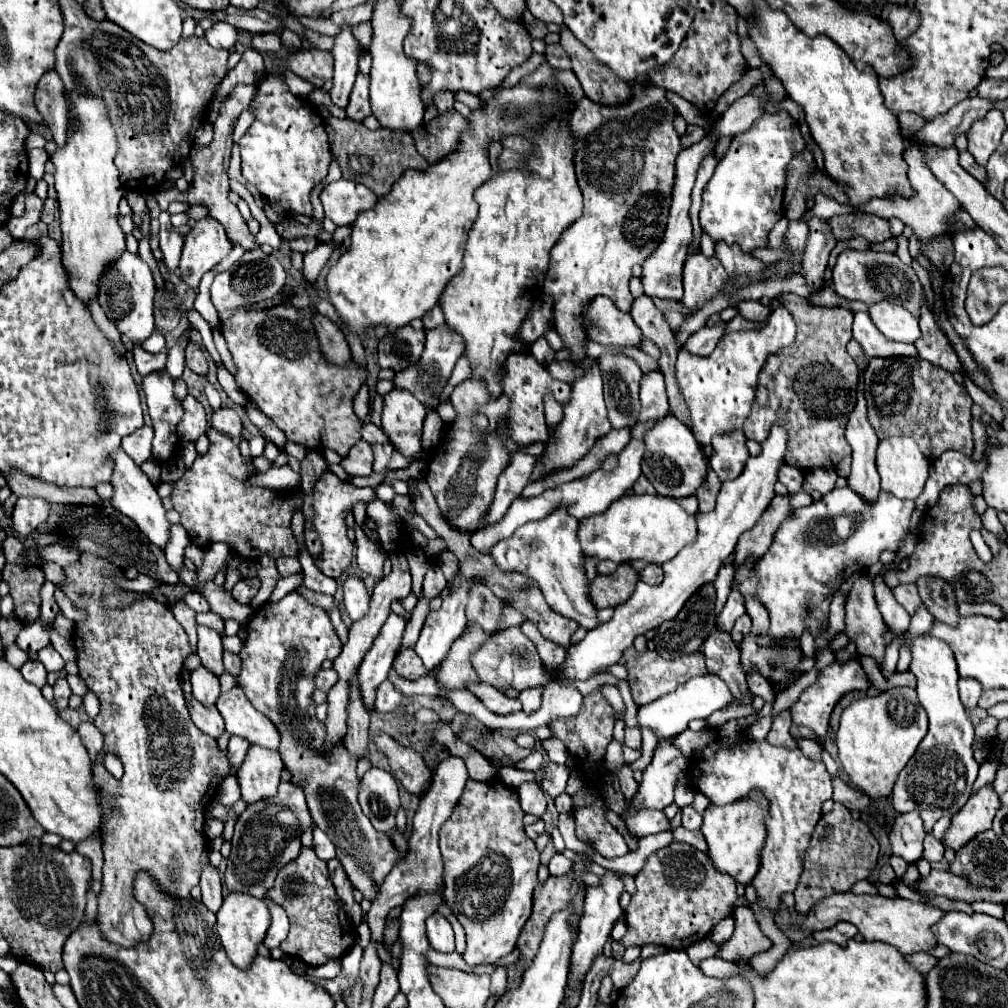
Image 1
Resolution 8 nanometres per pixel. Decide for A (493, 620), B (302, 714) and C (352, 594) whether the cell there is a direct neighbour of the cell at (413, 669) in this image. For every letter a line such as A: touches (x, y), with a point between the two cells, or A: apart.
A: apart
B: apart
C: apart

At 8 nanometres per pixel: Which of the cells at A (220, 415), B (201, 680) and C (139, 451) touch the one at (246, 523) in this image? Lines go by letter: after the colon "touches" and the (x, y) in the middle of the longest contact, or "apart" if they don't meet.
A: touches (224, 434)
B: apart
C: apart

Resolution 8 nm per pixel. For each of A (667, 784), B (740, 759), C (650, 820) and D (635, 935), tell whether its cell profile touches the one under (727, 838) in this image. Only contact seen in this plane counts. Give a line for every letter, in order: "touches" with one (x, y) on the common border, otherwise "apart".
A: apart
B: touches (762, 823)
C: apart
D: touches (718, 870)

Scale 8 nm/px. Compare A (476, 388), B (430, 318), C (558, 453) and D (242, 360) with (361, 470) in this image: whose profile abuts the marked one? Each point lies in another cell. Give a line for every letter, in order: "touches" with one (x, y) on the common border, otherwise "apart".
A: apart
B: apart
C: apart
D: touches (350, 448)

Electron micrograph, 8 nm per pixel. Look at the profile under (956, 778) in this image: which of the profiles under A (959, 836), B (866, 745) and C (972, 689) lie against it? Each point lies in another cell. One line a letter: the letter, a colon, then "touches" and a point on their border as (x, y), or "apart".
A: touches (961, 808)
B: touches (921, 739)
C: touches (959, 695)

